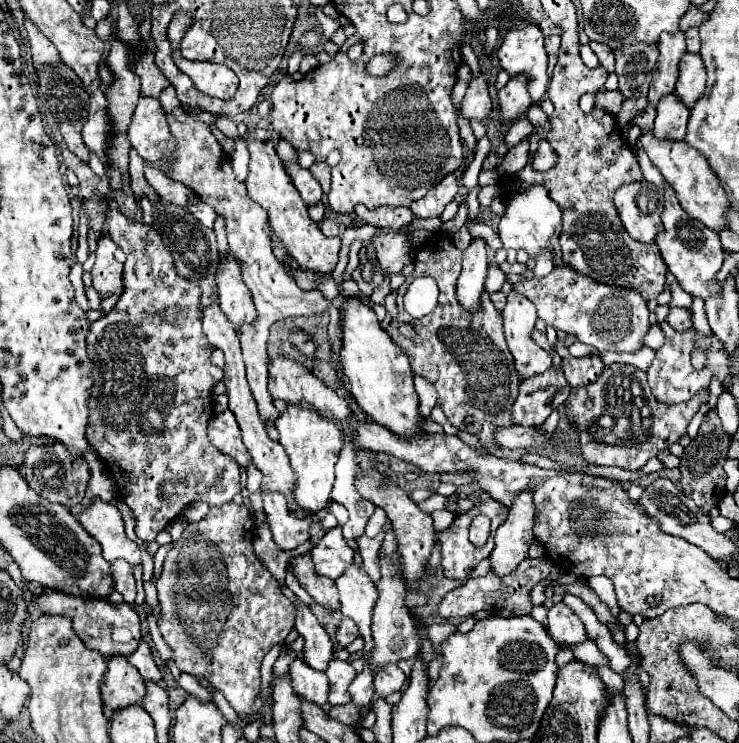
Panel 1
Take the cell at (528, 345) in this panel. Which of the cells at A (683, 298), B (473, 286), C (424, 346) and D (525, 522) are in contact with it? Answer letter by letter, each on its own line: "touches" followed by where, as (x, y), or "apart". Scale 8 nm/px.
A: apart
B: apart
C: touches (509, 349)
D: apart

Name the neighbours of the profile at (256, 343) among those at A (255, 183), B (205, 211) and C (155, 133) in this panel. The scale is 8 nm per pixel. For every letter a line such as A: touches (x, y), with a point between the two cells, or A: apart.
A: touches (259, 205)
B: touches (209, 205)
C: touches (171, 135)

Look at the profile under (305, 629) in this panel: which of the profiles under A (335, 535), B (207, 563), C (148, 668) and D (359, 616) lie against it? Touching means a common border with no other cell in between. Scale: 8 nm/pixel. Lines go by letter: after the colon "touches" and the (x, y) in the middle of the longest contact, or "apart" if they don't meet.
A: apart
B: touches (295, 614)
C: apart
D: apart

